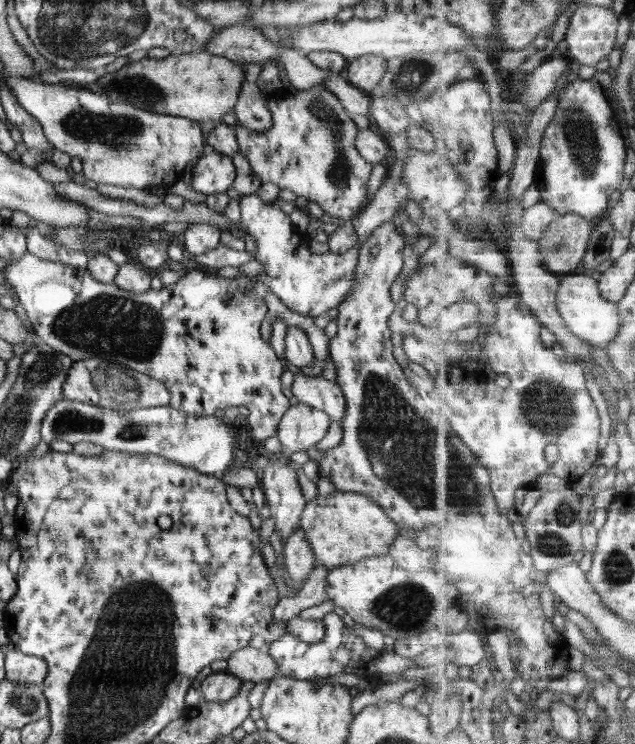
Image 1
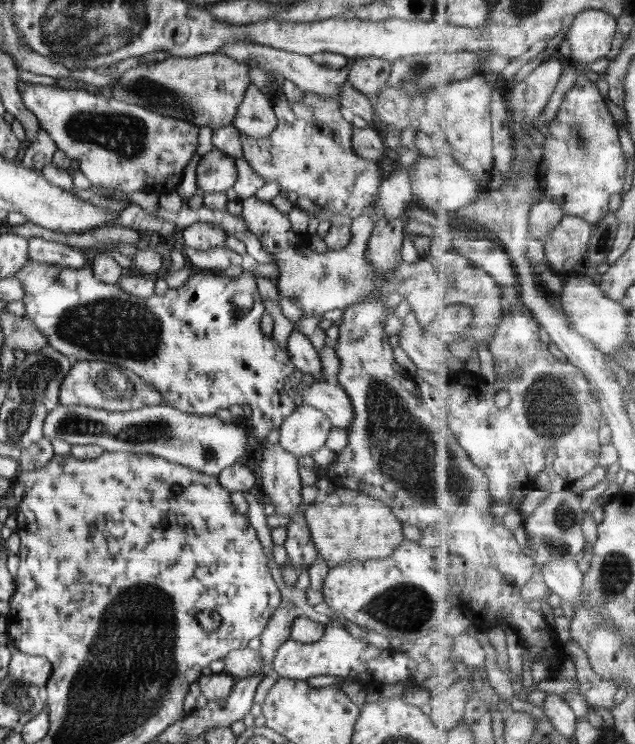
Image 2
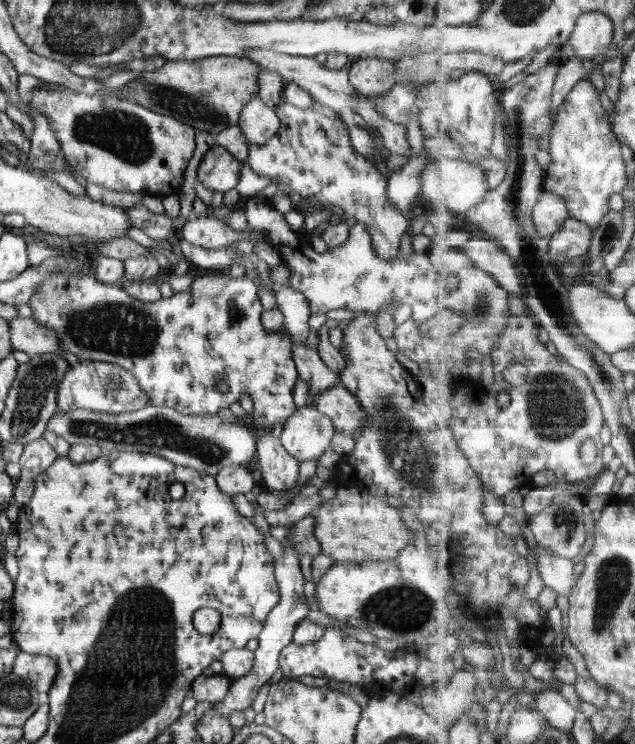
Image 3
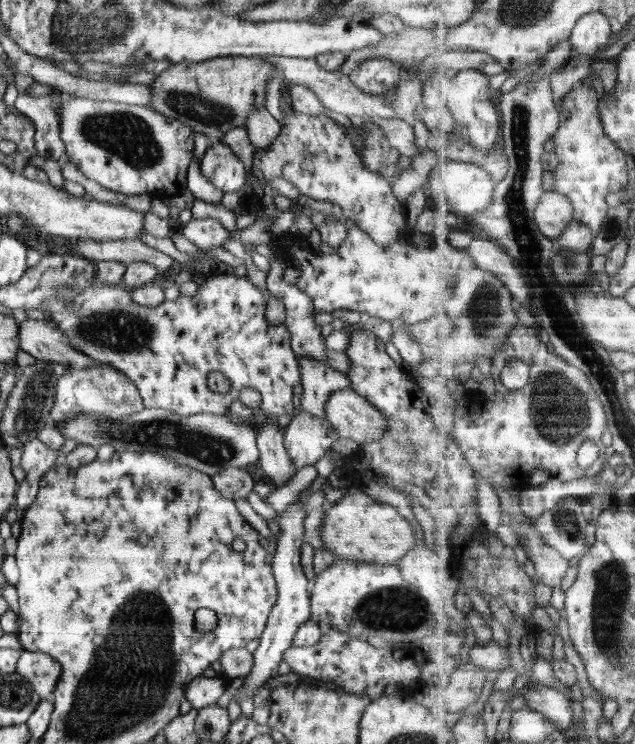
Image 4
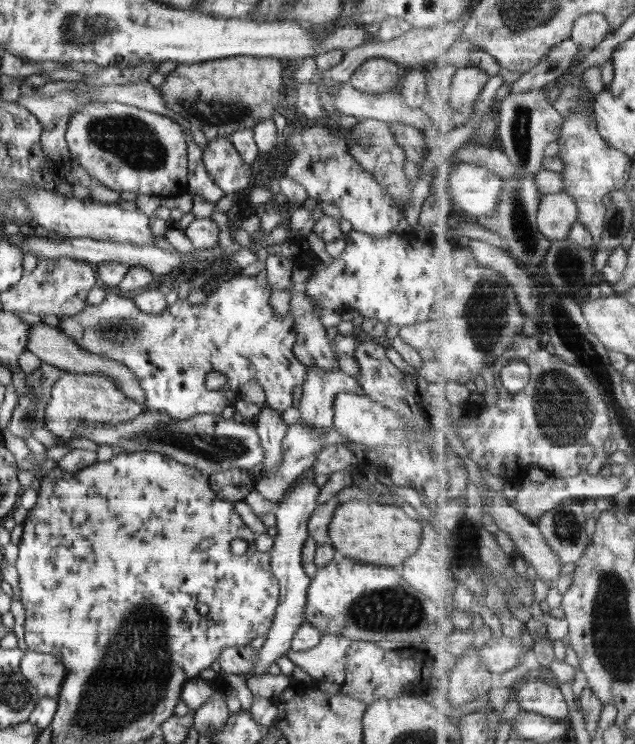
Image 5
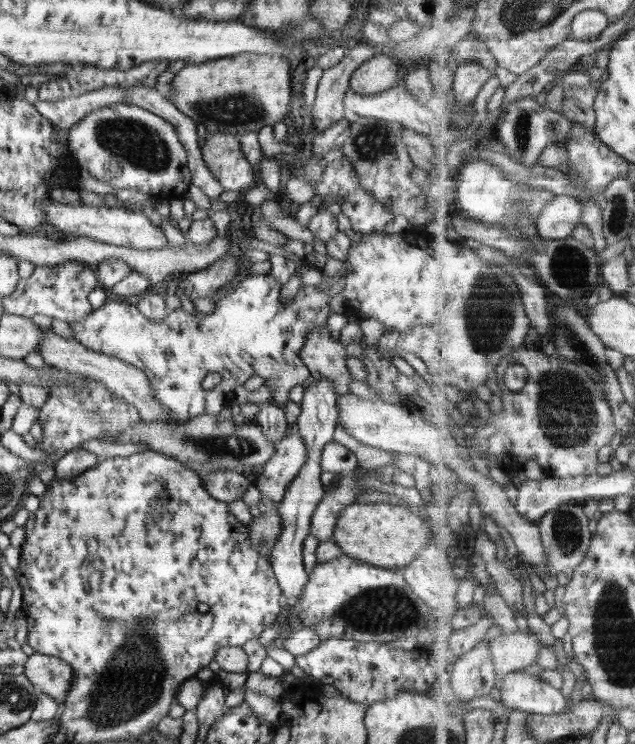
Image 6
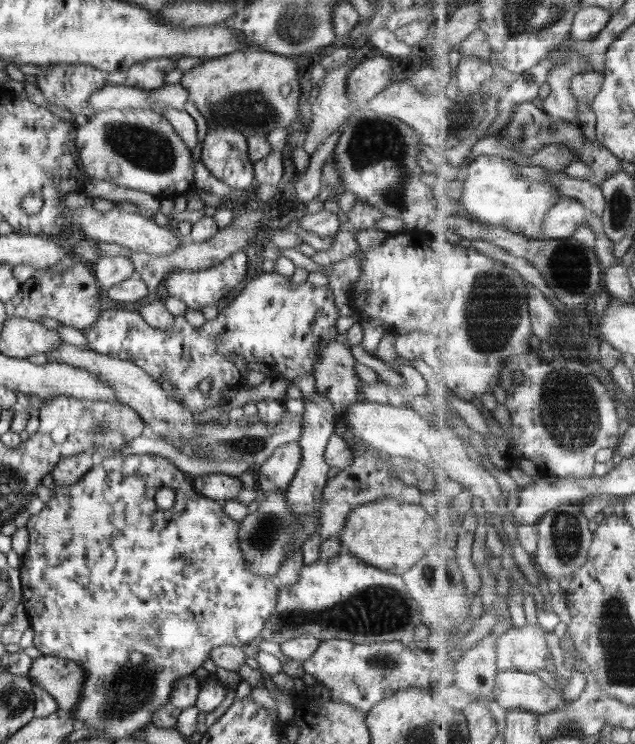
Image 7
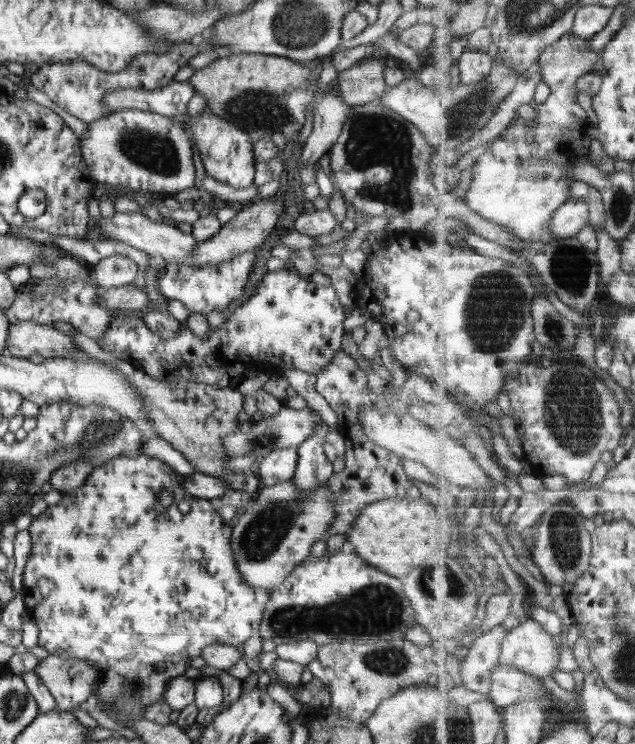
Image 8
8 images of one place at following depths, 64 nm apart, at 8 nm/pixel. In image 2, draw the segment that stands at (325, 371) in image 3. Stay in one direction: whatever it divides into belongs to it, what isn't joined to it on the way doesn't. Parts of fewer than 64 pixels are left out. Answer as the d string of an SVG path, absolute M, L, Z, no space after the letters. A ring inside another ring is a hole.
M298 329L292 330L287 338L287 351L298 375L310 374L310 376L314 376L314 380L317 382L328 381L326 375L324 375L325 363L322 357L318 354L310 339Z

